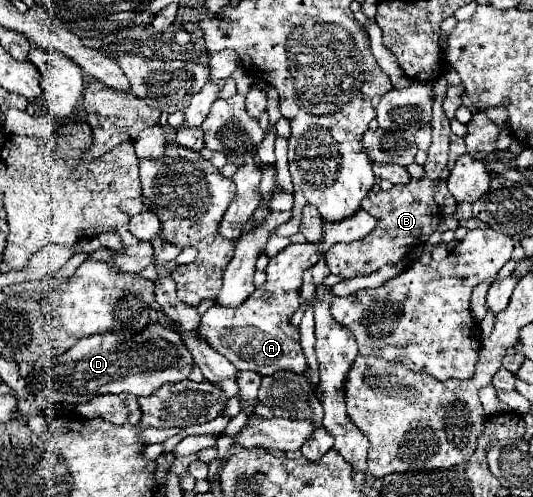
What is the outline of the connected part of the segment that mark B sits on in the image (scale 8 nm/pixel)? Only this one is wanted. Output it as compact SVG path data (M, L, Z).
M439 104L439 114L435 114L431 128L433 128L433 142L431 142L431 148L427 150L429 156L423 166L425 178L421 178L421 180L411 178L409 184L394 185L389 192L379 192L379 194L369 192L365 196L365 202L361 202L363 210L381 218L381 226L377 226L377 230L373 230L373 234L365 236L362 240L349 242L349 244L333 244L327 250L327 264L331 268L331 274L339 274L343 278L367 276L385 264L397 262L413 246L425 242L425 238L437 230L437 226L441 222L441 214L439 214L439 206L433 202L435 180L441 178L441 172L447 164L449 134L451 134L449 120L445 118L441 104Z

